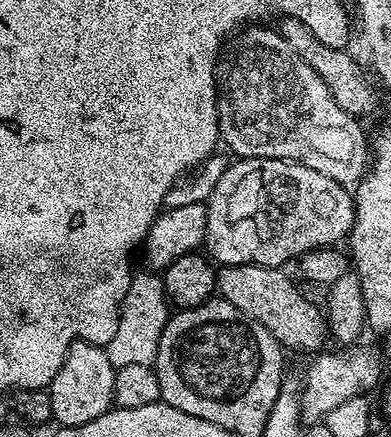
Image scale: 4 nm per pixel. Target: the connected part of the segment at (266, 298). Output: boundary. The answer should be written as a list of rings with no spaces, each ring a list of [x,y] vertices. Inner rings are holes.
[[[225,265],[219,270],[216,287],[223,300],[238,307],[238,311],[251,321],[266,327],[285,350],[297,349],[300,353],[315,354],[325,348],[325,314],[321,306],[306,300],[299,284],[295,280],[292,282],[284,272],[283,268],[271,269],[265,265]]]

